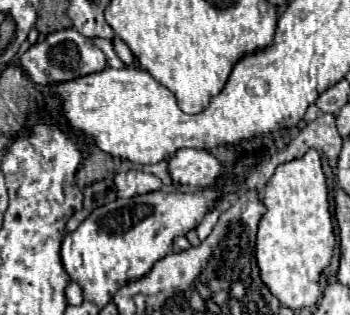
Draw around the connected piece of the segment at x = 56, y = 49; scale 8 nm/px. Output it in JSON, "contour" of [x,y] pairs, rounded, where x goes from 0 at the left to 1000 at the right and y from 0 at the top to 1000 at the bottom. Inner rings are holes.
{"contour":[[[211,89],[137,108],[126,127],[103,133],[74,171],[63,171],[57,197],[63,197],[69,222],[80,222],[91,254],[103,267],[120,267],[120,273],[131,273],[143,260],[211,254],[211,248],[229,248],[229,241],[246,241],[246,235],[263,235],[263,229],[286,229],[286,222],[303,216],[303,184],[291,171],[291,159],[274,152],[263,140],[263,127],[240,121]]]}

